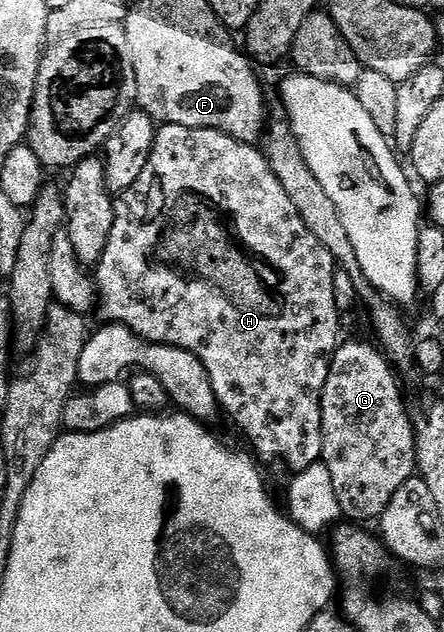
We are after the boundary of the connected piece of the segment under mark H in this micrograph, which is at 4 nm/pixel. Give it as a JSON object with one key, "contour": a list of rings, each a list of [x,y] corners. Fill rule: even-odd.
{"contour":[[[162,125],[155,136],[155,144],[151,148],[151,156],[147,160],[147,168],[116,199],[113,211],[115,224],[111,228],[111,236],[107,240],[107,248],[101,261],[95,267],[95,285],[99,299],[99,314],[106,323],[118,322],[131,328],[140,338],[151,342],[167,344],[175,348],[187,348],[187,352],[195,352],[199,360],[203,360],[203,368],[207,368],[207,376],[211,380],[211,388],[215,388],[218,407],[229,413],[229,418],[245,433],[250,442],[252,453],[258,459],[278,458],[296,472],[311,464],[321,461],[323,448],[323,428],[321,427],[321,397],[327,384],[329,361],[339,345],[341,334],[342,311],[335,304],[335,288],[333,276],[335,263],[331,252],[315,240],[315,235],[299,220],[299,212],[295,212],[295,204],[283,192],[283,184],[271,172],[269,161],[256,145],[240,142],[218,130],[207,128],[187,128],[186,126]]]}

